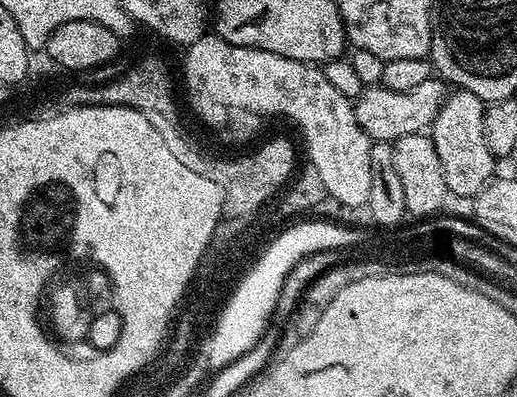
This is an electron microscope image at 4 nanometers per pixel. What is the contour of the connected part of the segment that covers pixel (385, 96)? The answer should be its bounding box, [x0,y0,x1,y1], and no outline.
[353,75,446,142]

